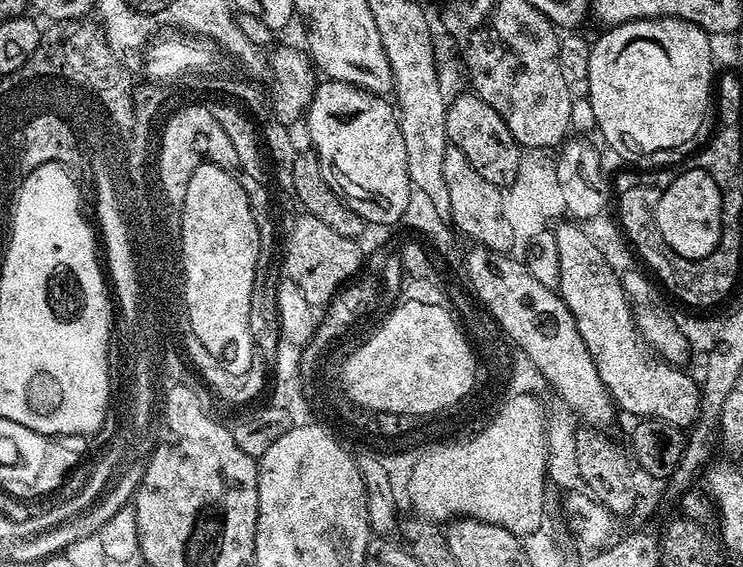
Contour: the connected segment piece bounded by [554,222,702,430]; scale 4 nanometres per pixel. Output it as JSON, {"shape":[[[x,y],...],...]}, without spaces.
{"shape":[[[576,222],[562,223],[554,228],[561,275],[558,291],[570,314],[574,314],[578,334],[582,334],[582,342],[586,342],[594,366],[598,366],[598,378],[602,378],[617,409],[635,418],[665,420],[681,430],[691,429],[700,417],[701,385],[697,381],[695,384],[680,366],[657,355],[640,335],[621,277],[590,242],[584,227]]]}

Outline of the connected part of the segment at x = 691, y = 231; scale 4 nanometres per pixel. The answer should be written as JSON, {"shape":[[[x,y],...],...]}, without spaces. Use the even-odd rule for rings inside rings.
{"shape":[[[689,167],[681,171],[670,186],[656,197],[656,229],[662,238],[682,258],[701,260],[710,256],[720,240],[720,218],[724,215],[724,203],[716,179],[700,168]]]}

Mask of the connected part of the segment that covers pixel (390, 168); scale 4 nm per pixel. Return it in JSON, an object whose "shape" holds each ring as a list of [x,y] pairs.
{"shape":[[[321,79],[306,113],[308,136],[312,139],[311,151],[320,159],[324,180],[338,195],[347,200],[354,210],[369,225],[383,226],[403,221],[408,199],[414,195],[411,178],[407,174],[406,149],[402,140],[400,118],[397,109],[383,96],[356,88],[353,84],[337,80]]]}

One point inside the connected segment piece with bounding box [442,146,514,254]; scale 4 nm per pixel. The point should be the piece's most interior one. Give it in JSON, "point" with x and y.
{"point":[476,206]}

